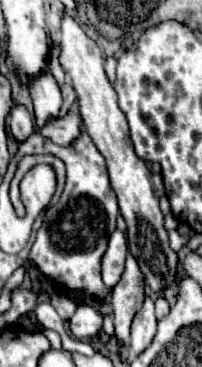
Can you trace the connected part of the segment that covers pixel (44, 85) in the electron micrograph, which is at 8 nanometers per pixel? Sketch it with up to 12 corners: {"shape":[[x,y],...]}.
{"shape":[[51,74],[29,82],[39,128],[59,116],[63,98]]}

